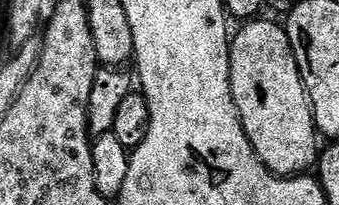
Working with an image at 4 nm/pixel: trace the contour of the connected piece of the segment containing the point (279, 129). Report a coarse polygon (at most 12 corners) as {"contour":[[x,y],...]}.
{"contour":[[285,28],[230,42],[230,94],[271,173],[315,168],[320,134]]}

